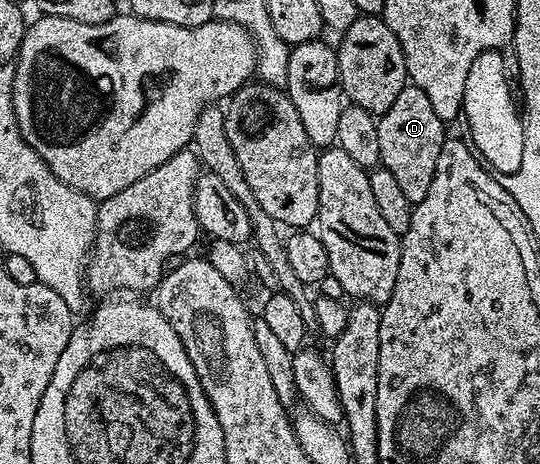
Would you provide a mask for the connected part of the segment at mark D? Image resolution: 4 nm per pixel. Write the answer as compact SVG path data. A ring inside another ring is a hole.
M406 85L397 92L397 100L384 114L378 115L377 141L381 148L379 157L382 169L393 172L397 185L404 196L413 204L425 200L429 196L429 184L433 184L433 176L437 172L437 156L441 156L441 148L445 139L445 123L433 104L421 88Z

